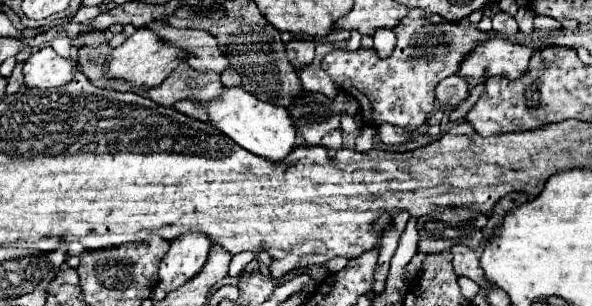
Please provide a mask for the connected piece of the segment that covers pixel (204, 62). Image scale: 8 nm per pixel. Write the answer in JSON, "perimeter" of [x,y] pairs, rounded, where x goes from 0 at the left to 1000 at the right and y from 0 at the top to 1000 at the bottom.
{"perimeter":[[[277,69],[250,75],[247,88],[264,95],[274,127],[287,141],[301,141],[301,154],[314,154],[321,167],[321,193],[314,199],[324,225],[351,239],[378,239],[382,225],[392,225],[385,206],[385,186],[368,154],[368,134],[351,101],[331,101],[331,95],[297,95]]]}

